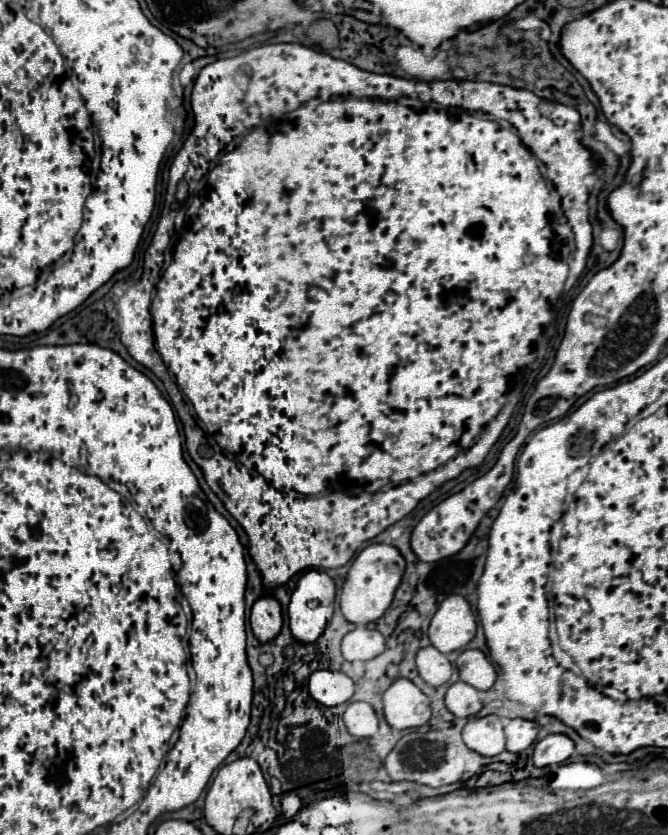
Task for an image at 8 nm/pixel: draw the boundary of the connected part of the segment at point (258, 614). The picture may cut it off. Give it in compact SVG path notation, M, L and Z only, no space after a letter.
M261 597L251 609L251 629L261 643L275 639L281 631L281 605L273 597Z

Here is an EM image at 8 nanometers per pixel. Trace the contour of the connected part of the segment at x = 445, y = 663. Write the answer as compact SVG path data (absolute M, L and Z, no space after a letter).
M425 647L417 653L417 671L425 683L431 687L441 687L451 679L453 667L449 659L435 647Z

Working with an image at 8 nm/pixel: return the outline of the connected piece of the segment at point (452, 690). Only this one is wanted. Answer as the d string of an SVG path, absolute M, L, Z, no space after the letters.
M463 681L453 683L447 689L445 705L455 717L465 717L465 719L473 719L483 707L483 703L479 699L479 691Z

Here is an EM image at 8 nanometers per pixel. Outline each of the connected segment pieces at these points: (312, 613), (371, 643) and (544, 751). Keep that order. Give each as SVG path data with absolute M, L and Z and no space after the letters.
M307 571L299 579L289 603L289 625L293 637L303 643L317 641L333 615L333 603L333 579L321 571Z
M357 627L345 635L341 651L347 661L367 661L385 651L385 637L377 629Z
M547 735L535 745L533 763L535 767L551 767L565 763L575 751L573 741L567 735Z

